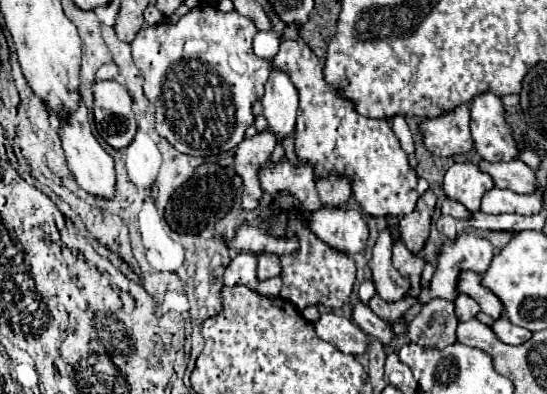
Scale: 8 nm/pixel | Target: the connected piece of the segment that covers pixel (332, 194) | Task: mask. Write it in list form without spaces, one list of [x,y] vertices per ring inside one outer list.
[[[325,177],[317,181],[317,193],[323,205],[345,205],[347,199],[351,197],[351,183],[349,179],[341,177]]]

